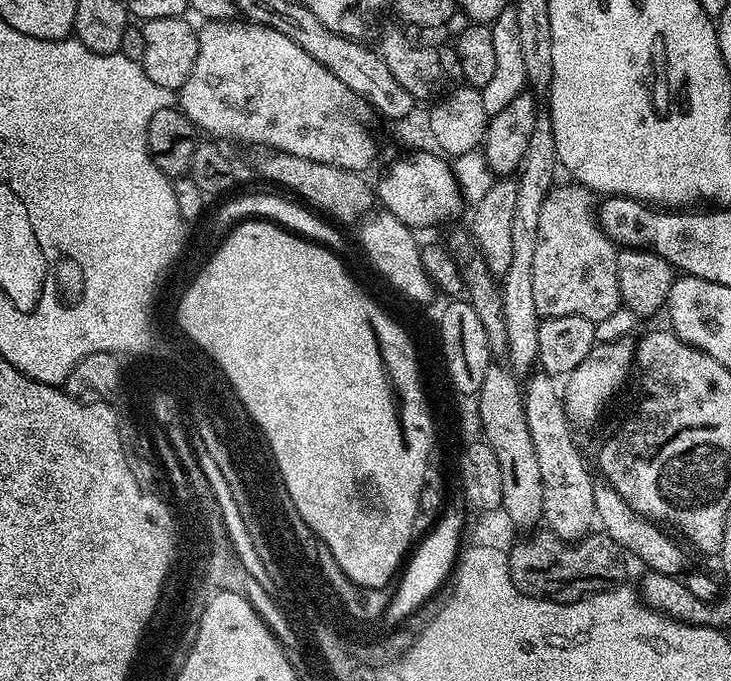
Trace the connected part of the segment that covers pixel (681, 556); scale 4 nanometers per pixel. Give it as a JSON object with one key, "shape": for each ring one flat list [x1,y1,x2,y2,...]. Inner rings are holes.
{"shape":[[597,482,594,486,594,506,596,507,596,519,603,535,614,538,624,547,625,553,637,556,644,568,649,572,661,572,664,575,679,577,680,571,688,564,688,556,684,548,672,536,660,530,661,525,648,519,647,516,640,516,628,505,607,482]]}

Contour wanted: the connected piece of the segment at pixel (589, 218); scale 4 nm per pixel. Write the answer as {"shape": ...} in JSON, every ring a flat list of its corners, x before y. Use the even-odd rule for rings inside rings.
{"shape":[[560,182,553,186,542,202,542,214,538,218,538,246,534,250,534,306,541,318,577,316,603,322,622,308,616,261,618,248,600,228,597,197,583,184,567,183]]}

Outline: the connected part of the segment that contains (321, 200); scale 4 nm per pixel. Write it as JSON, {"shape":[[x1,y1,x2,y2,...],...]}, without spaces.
{"shape":[[268,150,263,154,265,156,256,164,261,178,269,180,272,184,281,184,282,187,289,188,293,192,291,193,293,197,299,198,317,213,327,214,333,221,341,220,341,222,336,221,341,225,352,223,355,225,357,221,367,217,373,211,374,188,371,183,368,185,363,180,365,177,361,173,351,172,326,162,316,162,310,158,298,158,289,152]]}

